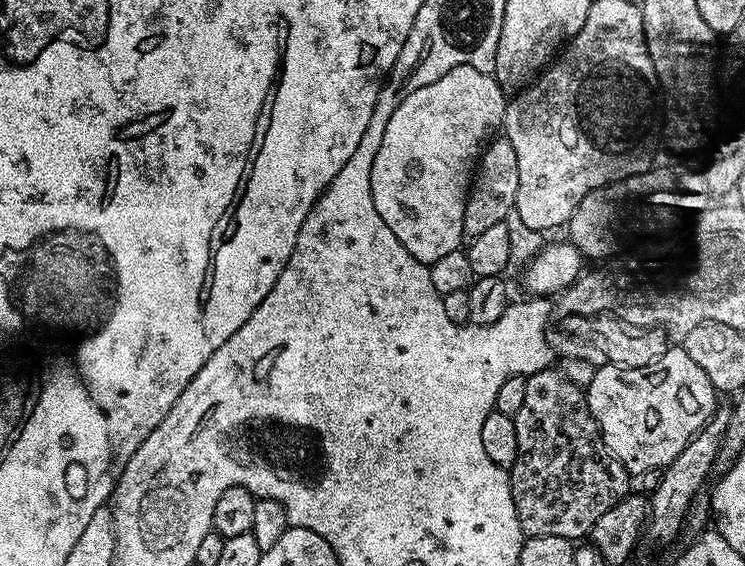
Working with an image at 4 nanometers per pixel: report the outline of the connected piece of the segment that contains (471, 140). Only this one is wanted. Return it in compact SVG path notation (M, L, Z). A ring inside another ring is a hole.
M454 66L442 74L438 82L414 90L414 94L394 110L390 122L386 122L386 134L382 134L382 146L378 146L378 154L374 154L374 170L370 170L370 194L382 222L394 230L394 238L398 238L420 264L433 264L446 254L461 251L468 192L481 153L493 139L495 128L499 129L504 123L505 105L506 93L495 75L474 70L474 66Z

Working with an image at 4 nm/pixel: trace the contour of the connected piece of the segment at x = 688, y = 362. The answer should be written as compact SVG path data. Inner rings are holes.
M683 346L668 347L661 357L641 368L601 363L586 387L586 395L608 453L620 460L629 474L667 468L718 407L716 387Z

